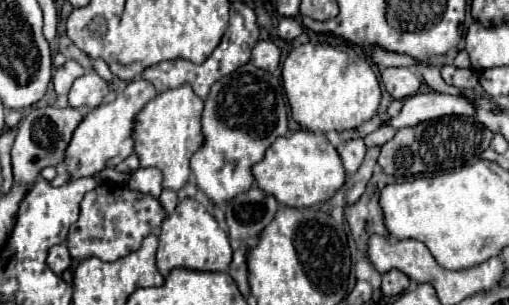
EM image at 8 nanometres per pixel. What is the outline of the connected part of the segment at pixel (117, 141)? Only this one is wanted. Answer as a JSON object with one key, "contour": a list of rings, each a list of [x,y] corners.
{"contour":[[[134,79],[126,85],[126,89],[110,103],[100,105],[98,109],[90,111],[84,121],[78,125],[78,129],[72,135],[72,141],[66,149],[66,169],[70,171],[72,179],[76,177],[90,177],[100,173],[106,167],[116,167],[122,163],[128,155],[134,153],[134,121],[136,115],[142,111],[142,107],[156,97],[156,89],[150,81]]]}

